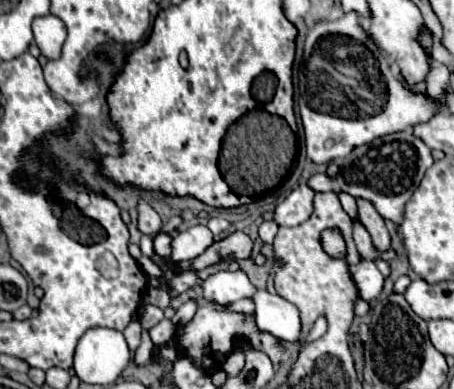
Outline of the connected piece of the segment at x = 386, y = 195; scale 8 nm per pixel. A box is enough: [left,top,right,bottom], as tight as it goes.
[308,130,432,226]

